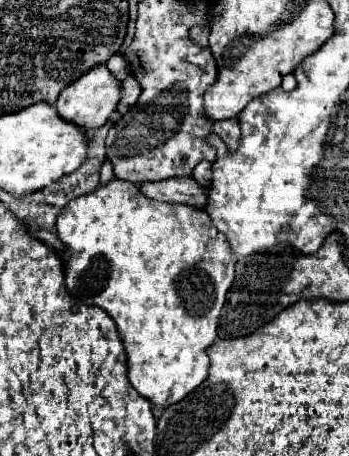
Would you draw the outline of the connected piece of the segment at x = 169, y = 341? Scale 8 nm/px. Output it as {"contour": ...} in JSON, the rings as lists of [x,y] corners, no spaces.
{"contour":[[[114,179],[108,185],[100,185],[96,191],[86,193],[84,197],[76,197],[72,199],[58,215],[56,219],[56,233],[58,239],[64,243],[64,251],[60,253],[62,261],[64,261],[64,277],[66,277],[66,289],[68,293],[72,293],[72,297],[76,297],[78,301],[82,301],[84,305],[94,305],[104,309],[116,323],[120,339],[124,343],[124,351],[126,351],[126,363],[128,363],[128,381],[130,385],[144,395],[150,403],[160,405],[160,407],[168,407],[178,403],[180,399],[184,399],[190,391],[194,391],[206,377],[208,377],[208,355],[206,349],[214,343],[216,339],[216,325],[218,325],[218,317],[220,317],[220,309],[224,305],[224,297],[234,281],[234,255],[232,249],[228,245],[228,239],[224,237],[224,233],[220,233],[208,213],[204,209],[196,209],[192,205],[178,205],[178,203],[160,203],[160,201],[152,201],[148,197],[144,197],[138,187],[134,183],[128,181],[120,181]]]}

